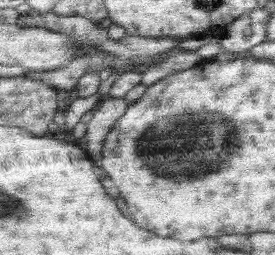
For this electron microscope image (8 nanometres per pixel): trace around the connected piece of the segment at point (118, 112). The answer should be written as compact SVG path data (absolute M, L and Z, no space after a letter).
M103 98L96 108L93 120L89 123L89 132L86 147L95 161L99 163L104 159L104 147L112 130L118 125L118 121L126 114L131 103L126 98Z

